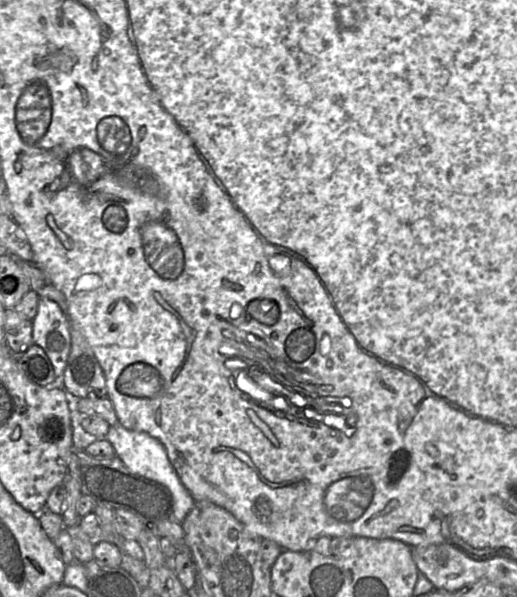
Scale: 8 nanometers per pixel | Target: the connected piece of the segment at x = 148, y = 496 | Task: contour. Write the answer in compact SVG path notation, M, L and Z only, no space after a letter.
M74 446L70 450L68 473L79 482L81 493L90 496L95 504L125 509L142 522L144 529L159 538L168 538L178 545L178 550L187 550L184 531L174 516L172 496L166 486L131 472L116 455L95 457Z

